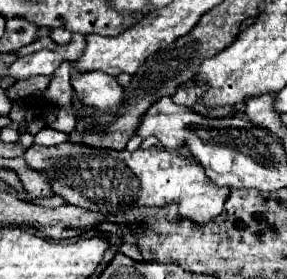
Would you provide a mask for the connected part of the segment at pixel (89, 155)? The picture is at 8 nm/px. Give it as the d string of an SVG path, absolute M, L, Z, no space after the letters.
M60 143L56 147L34 145L24 153L24 159L32 169L44 171L50 177L56 195L62 195L70 205L98 213L124 213L138 205L160 207L178 201L182 217L206 223L222 213L224 201L230 195L228 187L218 187L206 177L200 163L182 159L178 153L162 151L158 147L130 153L92 149L78 143Z

